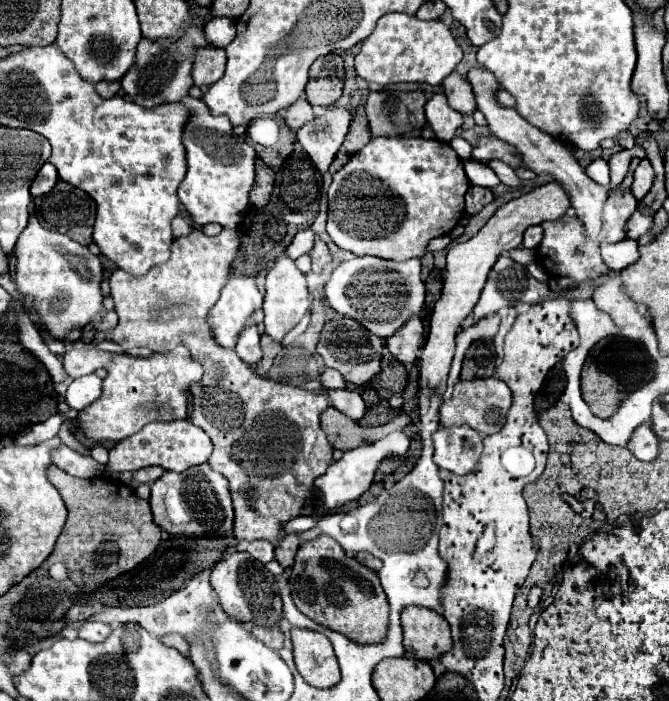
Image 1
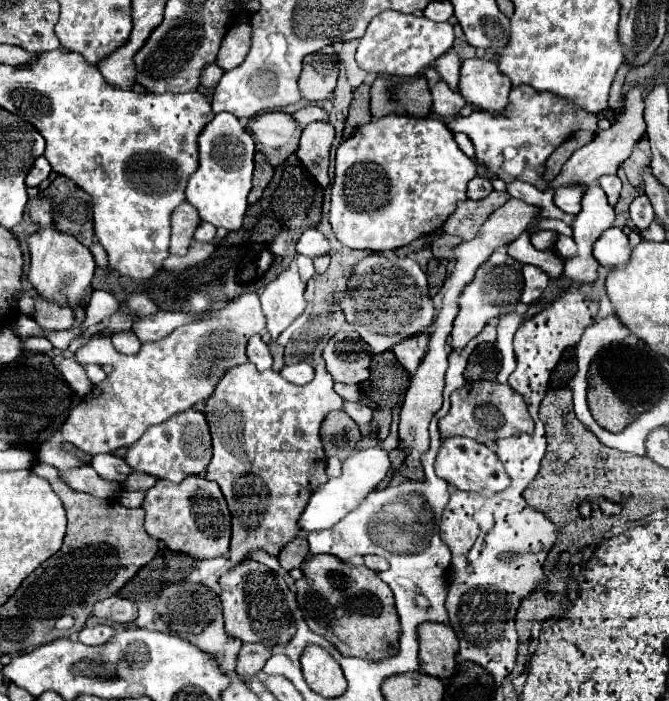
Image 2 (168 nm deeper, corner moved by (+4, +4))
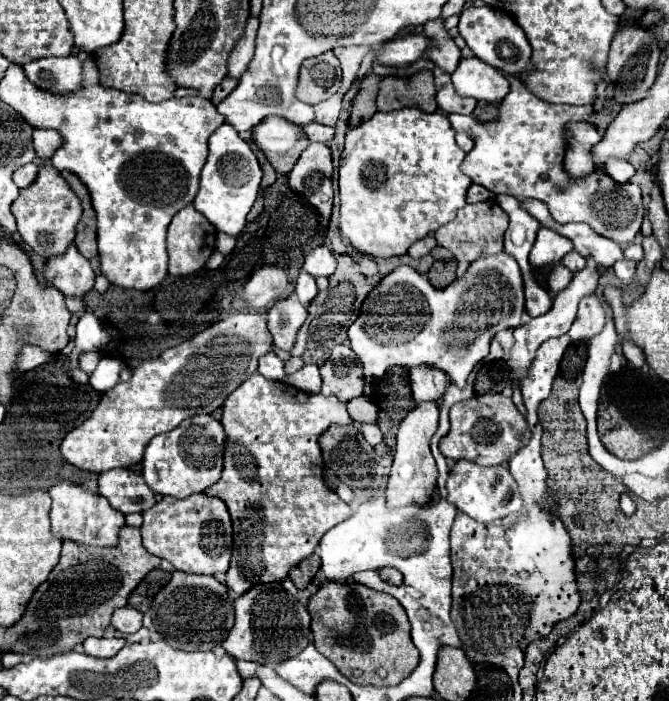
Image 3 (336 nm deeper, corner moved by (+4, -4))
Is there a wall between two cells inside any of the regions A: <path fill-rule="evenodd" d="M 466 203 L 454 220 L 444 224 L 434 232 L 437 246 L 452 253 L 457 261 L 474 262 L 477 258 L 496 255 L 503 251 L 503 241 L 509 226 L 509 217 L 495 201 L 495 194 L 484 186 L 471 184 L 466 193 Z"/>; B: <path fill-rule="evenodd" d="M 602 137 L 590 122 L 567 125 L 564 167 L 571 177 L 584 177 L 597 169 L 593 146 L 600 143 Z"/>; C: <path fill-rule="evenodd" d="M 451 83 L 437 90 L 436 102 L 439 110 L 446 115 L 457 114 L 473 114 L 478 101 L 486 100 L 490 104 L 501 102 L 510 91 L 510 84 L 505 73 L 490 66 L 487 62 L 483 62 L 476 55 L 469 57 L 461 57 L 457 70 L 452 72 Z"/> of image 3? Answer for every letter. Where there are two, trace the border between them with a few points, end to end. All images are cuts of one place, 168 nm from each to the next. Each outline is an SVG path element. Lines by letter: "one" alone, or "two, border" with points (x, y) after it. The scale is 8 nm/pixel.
A: two, border (494, 199), (480, 201), (467, 203)
B: one
C: two, border (451, 82), (453, 88), (458, 93), (471, 96), (477, 101)

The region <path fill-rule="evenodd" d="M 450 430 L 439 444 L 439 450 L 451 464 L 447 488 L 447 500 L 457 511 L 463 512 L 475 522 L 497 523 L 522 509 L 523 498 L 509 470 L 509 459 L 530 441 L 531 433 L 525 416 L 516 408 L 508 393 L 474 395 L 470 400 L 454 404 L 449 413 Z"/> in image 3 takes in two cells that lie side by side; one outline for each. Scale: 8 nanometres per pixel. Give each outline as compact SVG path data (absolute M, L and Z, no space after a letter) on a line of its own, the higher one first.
M508 393L474 395L470 400L454 404L449 413L450 430L439 444L439 450L450 463L470 461L479 466L492 467L508 464L509 459L530 441L531 433L525 416L516 408Z
M470 461L452 463L446 488L448 502L451 502L457 511L482 524L497 523L506 516L519 512L523 505L519 486L510 473L508 464L485 467Z

